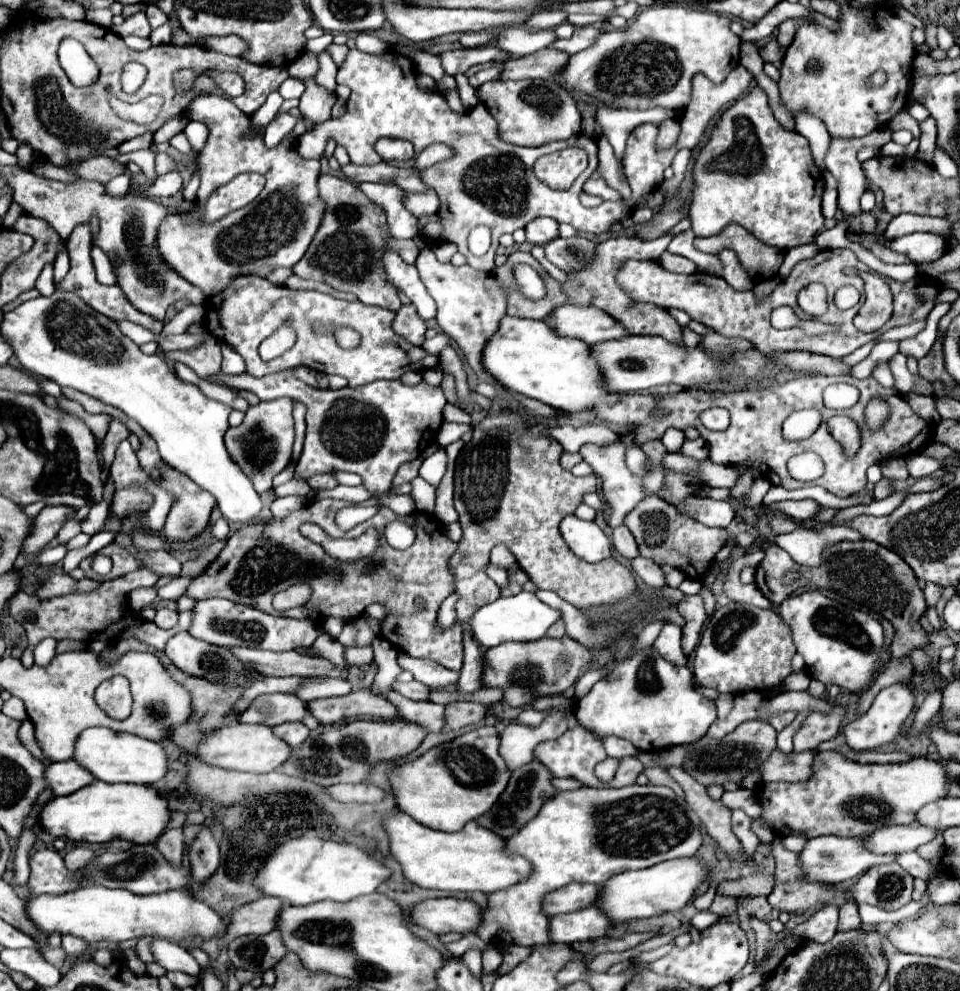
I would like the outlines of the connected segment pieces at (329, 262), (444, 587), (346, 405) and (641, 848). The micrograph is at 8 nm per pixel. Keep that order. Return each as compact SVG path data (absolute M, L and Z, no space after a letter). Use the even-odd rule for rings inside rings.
M319 175L317 189L325 201L321 227L313 237L303 259L293 267L293 273L301 279L323 281L337 291L355 293L365 305L377 305L389 311L401 307L397 291L385 283L385 271L381 263L381 247L385 245L385 213L373 205L355 183L335 177Z
M373 497L361 505L379 507L377 515L369 519L367 523L361 523L359 527L345 533L335 525L333 519L335 519L337 509L347 507L347 505L349 505L347 501L339 501L339 499L319 499L319 501L307 503L307 509L295 511L283 521L273 519L271 523L253 523L253 525L245 525L233 531L231 537L227 539L225 549L201 575L197 575L191 581L185 595L195 601L211 599L211 597L225 597L233 603L255 607L269 615L311 619L313 623L319 621L319 625L323 625L327 617L337 617L341 621L353 621L365 611L367 605L381 601L387 607L387 615L384 618L387 623L383 621L383 627L381 627L381 635L387 641L391 641L397 649L407 651L411 657L431 659L451 671L459 671L463 663L461 627L455 625L453 629L435 633L437 609L443 603L443 599L453 593L453 577L449 573L447 559L457 549L457 543L445 537L443 523L439 519L431 515L423 515L423 513L411 513L411 515L399 517L391 509L381 507L379 501ZM321 517L325 517L325 523L321 521ZM313 519L321 521L321 525L325 525L327 529L327 535L331 537L357 537L367 527L375 527L381 537L379 549L369 559L363 559L357 563L337 561L329 557L321 545L315 545L313 541L305 539L299 533L299 525L305 521L313 521ZM391 521L403 521L413 527L417 537L409 549L399 551L399 549L393 549L385 541L383 529ZM339 577L343 577L343 581L335 583ZM299 581L307 581L313 587L311 599L303 605L303 609L289 609L285 613L275 611L271 605L273 595L279 591L285 591L287 587ZM415 597L423 599L423 611L421 609L415 611ZM396 619L397 625L394 626L392 623L395 623Z
M285 369L281 373L265 375L265 377L251 377L251 375L227 375L227 373L217 373L215 381L229 387L229 389L247 389L255 393L261 401L271 401L281 397L293 397L301 401L307 407L307 435L305 435L305 445L301 459L297 461L295 467L295 477L297 479L309 479L315 473L333 473L333 471L349 471L357 473L363 477L365 487L371 493L387 493L393 485L393 477L397 475L397 469L403 463L409 463L419 457L429 445L431 439L435 443L437 433L443 425L443 405L447 403L441 387L433 387L425 381L419 381L417 385L405 385L401 381L373 381L369 385L361 387L343 387L337 391L331 389L311 389L307 387L301 379L295 377L291 369Z
M627 785L621 789L595 789L579 787L571 791L557 791L553 799L547 799L537 813L537 819L531 819L517 835L505 841L505 853L519 853L531 863L531 873L519 885L513 885L505 891L487 893L487 909L483 911L481 927L477 935L485 941L495 941L501 945L525 945L533 947L539 943L551 943L547 935L549 917L541 911L541 899L545 893L565 887L569 883L597 883L601 885L609 877L629 871L645 869L661 861L691 857L701 847L699 817L687 807L685 799L677 797L669 787L657 785Z

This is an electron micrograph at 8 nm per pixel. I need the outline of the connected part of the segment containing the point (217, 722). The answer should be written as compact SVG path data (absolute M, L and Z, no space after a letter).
M163 661L163 665L165 665L165 669L173 675L173 679L175 679L177 683L181 683L181 685L189 691L189 695L191 695L191 707L193 707L193 715L191 715L185 723L181 723L181 727L173 727L169 739L171 739L173 743L177 743L179 747L185 747L191 755L195 755L195 753L197 753L197 739L199 739L201 733L211 733L213 729L225 725L227 721L229 721L229 723L235 721L235 717L227 717L227 713L231 711L231 705L237 701L237 697L241 695L243 689L227 689L227 687L221 687L221 685L209 683L209 681L205 681L205 679L191 677L191 675L179 671L177 667L173 667L171 661Z

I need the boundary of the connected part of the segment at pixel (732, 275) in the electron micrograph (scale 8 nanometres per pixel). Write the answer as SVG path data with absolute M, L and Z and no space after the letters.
M725 249L725 251L719 253L719 257L721 257L723 267L725 267L725 269L723 269L723 279L725 279L731 287L735 287L737 291L749 291L749 289L753 287L753 281L749 281L747 275L743 275L741 265L739 265L735 253Z

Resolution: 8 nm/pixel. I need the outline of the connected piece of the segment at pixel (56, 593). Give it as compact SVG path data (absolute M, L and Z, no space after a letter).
M51 575L35 591L35 597L39 597L39 599L51 599L51 597L61 597L61 595L75 593L75 591L91 591L95 587L99 587L99 583L91 581L91 579L77 581L77 579L69 577L69 575Z

